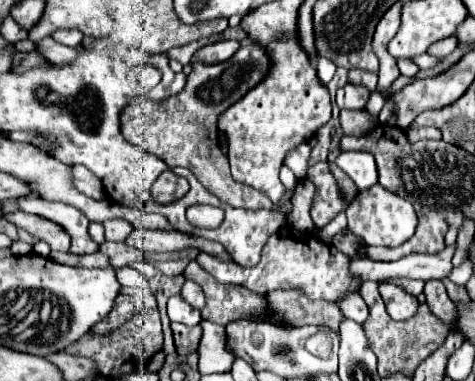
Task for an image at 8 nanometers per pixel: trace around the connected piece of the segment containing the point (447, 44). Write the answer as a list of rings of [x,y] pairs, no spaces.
[[[452,35],[452,37],[446,37],[446,39],[442,39],[442,41],[436,41],[428,51],[430,51],[432,55],[440,55],[440,57],[444,57],[444,55],[452,53],[456,47],[458,47],[458,37]]]

